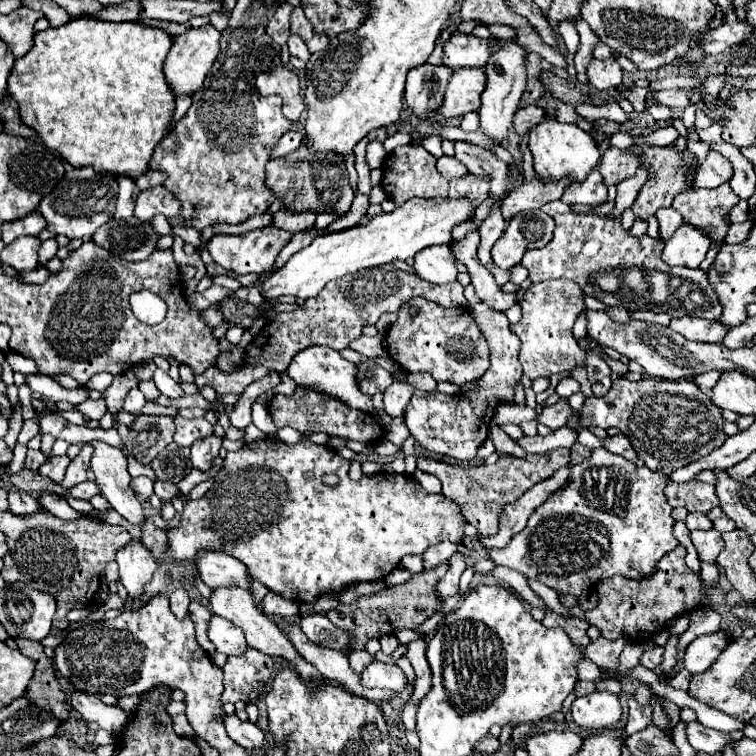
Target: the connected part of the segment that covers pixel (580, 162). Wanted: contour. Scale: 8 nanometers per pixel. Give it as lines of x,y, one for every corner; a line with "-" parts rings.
549,115
529,131
527,145
535,159
537,177
545,181
557,181
561,177
569,177
571,181
583,181
589,171
595,169
599,163
595,139
587,131
579,129
575,123
559,123

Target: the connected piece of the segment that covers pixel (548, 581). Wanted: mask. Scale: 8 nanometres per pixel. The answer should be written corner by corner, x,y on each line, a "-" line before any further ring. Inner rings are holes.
595,449
589,459
571,467
567,485
555,491
539,509
535,509
535,513
531,513
527,527
511,537
507,547
487,549
487,553
497,565
515,569
527,579
537,579
563,595
579,597
583,591
593,589
593,583
613,575
631,579
649,577
657,571
659,559
679,545
673,535
673,507
667,505
663,493
667,483
669,477
663,473
655,473
647,467
639,469
635,463
609,453
607,449

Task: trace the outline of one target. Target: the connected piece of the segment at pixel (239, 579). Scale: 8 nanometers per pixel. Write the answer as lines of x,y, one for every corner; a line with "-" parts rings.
199,551
197,553
197,569
201,575
201,581
211,587
229,587
229,585
237,585
243,589
249,589
249,575
247,575
247,567
231,557
229,553
221,553
221,551

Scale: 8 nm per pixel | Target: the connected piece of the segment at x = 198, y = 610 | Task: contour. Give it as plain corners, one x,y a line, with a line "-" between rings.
191,601
189,611
191,611
191,617
193,617
196,640
197,643
199,643
199,647
201,647
203,651
207,651
209,655
213,655
213,653
215,653
215,645
213,645
207,637
208,621
212,615
211,611
205,607
205,605
201,605
199,601

